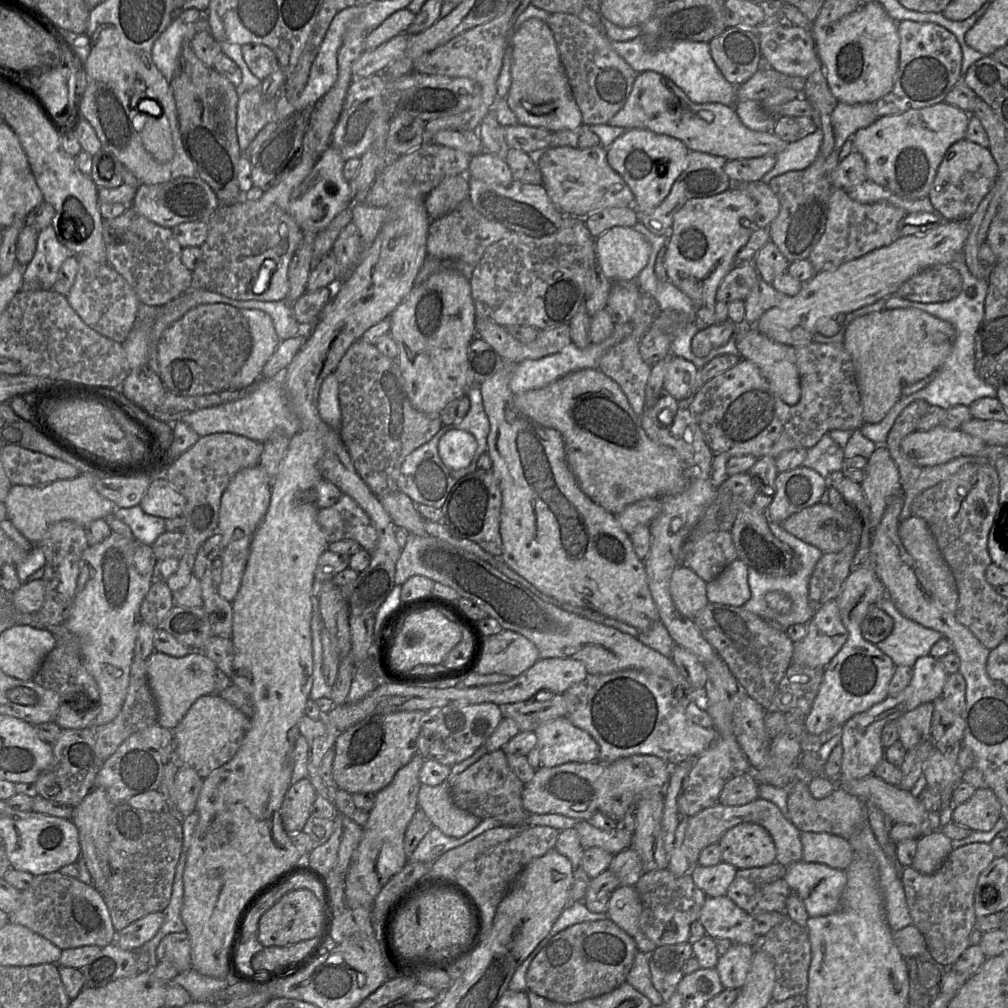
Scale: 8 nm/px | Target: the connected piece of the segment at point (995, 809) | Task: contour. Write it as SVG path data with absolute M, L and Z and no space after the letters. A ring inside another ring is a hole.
M986 787L975 790L965 802L953 805L952 822L974 831L990 831L1002 815L1002 803Z

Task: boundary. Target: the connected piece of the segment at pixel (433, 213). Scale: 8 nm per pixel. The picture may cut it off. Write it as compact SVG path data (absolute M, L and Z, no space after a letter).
M468 170L460 175L448 177L426 195L425 206L431 221L445 215L460 202L468 199L470 177Z

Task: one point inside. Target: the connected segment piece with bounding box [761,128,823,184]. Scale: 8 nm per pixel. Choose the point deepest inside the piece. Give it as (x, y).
(798, 155)

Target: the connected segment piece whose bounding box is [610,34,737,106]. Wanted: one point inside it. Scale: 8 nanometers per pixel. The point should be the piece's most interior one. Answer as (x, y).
(689, 64)

